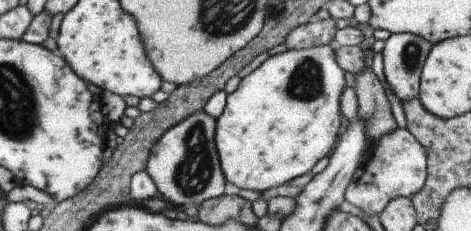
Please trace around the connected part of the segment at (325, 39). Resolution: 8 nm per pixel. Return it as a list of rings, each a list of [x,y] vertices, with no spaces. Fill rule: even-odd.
[[[330,17],[316,23],[306,23],[291,30],[284,43],[289,50],[302,50],[310,47],[333,45],[334,35],[337,29],[335,21]]]

